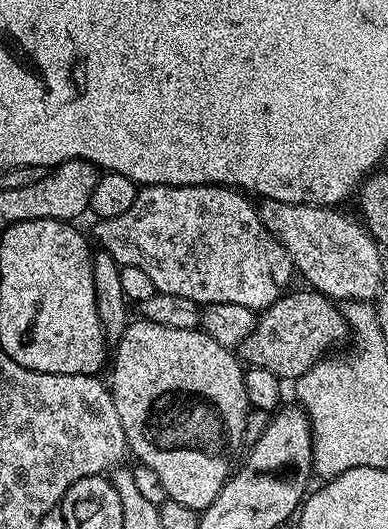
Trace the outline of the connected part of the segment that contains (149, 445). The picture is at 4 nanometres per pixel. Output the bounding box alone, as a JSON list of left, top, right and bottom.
[111,319,251,511]

